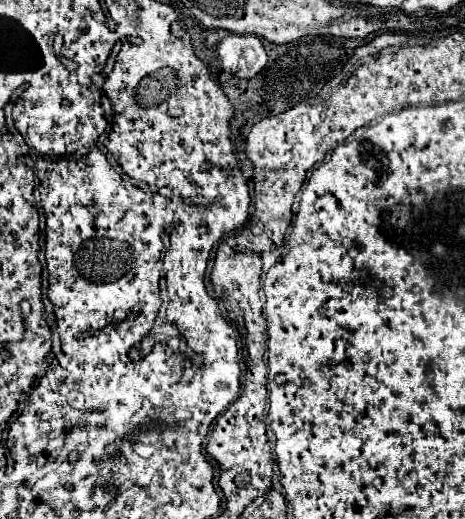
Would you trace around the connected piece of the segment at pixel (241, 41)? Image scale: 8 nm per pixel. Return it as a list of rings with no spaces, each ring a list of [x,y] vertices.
[[[230,34],[226,36],[220,46],[220,60],[222,68],[232,70],[238,78],[254,78],[268,62],[266,50],[258,36],[238,36]]]

